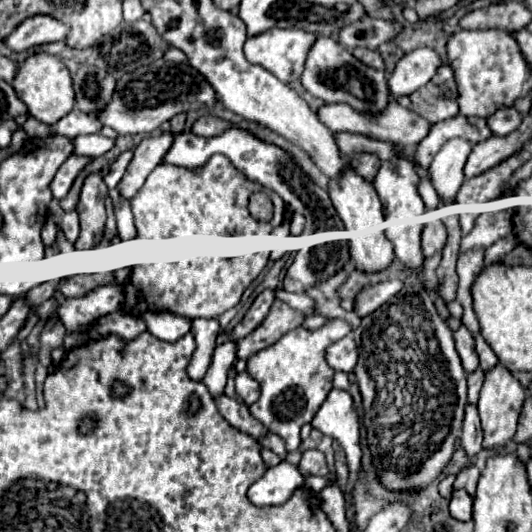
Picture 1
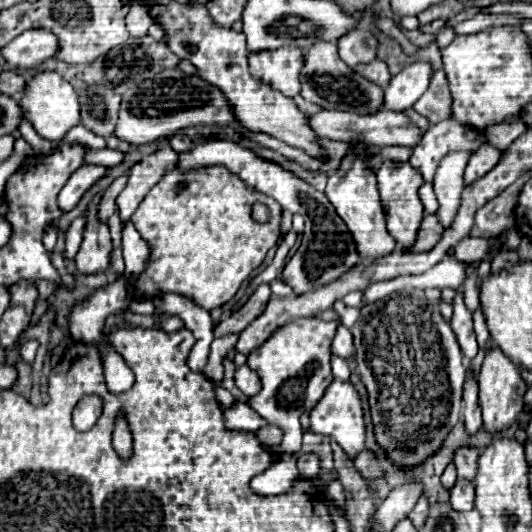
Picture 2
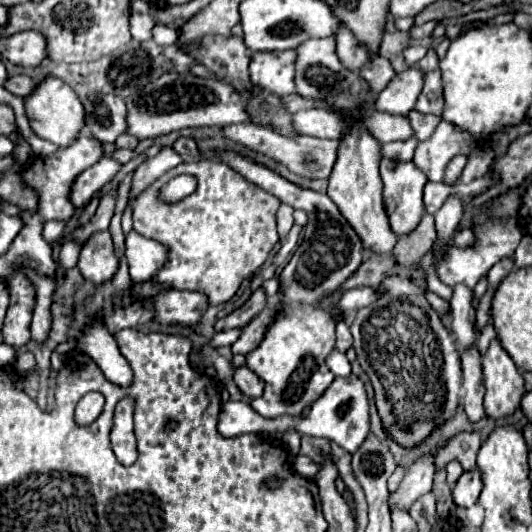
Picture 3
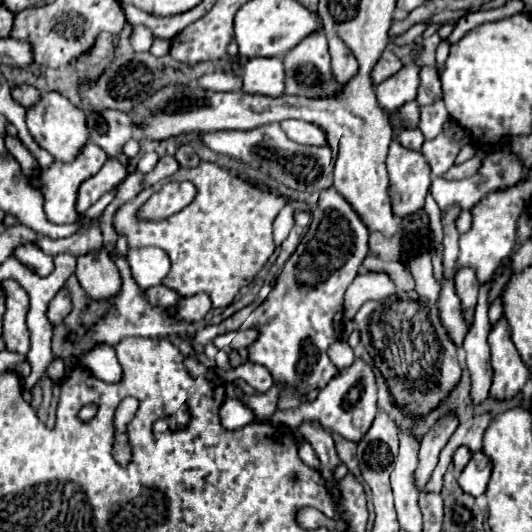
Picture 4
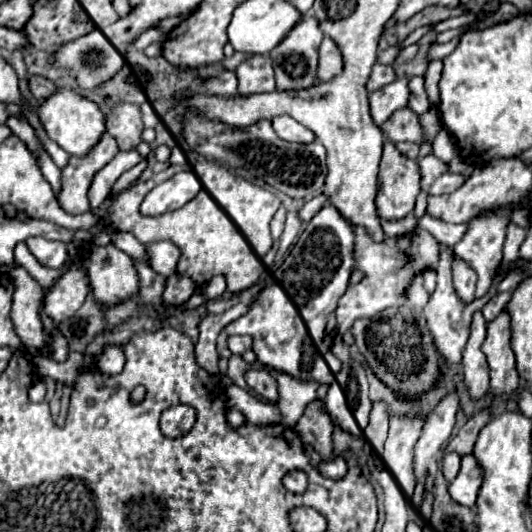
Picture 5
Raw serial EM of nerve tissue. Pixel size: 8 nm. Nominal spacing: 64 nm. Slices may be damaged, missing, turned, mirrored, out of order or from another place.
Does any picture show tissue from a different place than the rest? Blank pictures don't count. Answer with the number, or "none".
none

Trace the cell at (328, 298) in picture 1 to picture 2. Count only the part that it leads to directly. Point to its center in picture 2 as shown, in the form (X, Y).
(349, 316)

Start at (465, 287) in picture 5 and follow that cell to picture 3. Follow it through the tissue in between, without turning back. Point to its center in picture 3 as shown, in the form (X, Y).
(463, 313)

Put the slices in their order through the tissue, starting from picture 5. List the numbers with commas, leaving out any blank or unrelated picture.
5, 4, 3, 2, 1

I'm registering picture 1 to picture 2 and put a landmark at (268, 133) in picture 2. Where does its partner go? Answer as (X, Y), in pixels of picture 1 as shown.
(267, 122)

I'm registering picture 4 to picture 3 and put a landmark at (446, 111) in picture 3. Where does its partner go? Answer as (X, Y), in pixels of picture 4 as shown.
(449, 104)

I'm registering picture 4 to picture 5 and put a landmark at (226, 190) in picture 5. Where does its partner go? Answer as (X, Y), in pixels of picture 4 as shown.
(233, 190)

